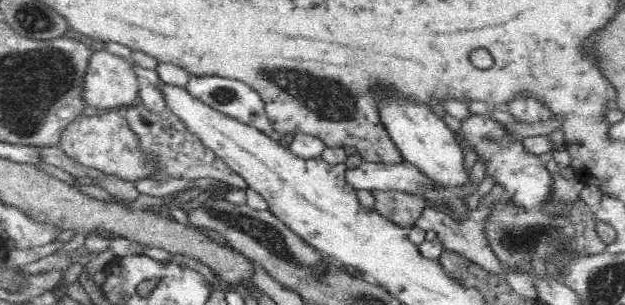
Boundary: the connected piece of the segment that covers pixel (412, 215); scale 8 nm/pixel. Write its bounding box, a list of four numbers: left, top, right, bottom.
[370,189,427,229]

